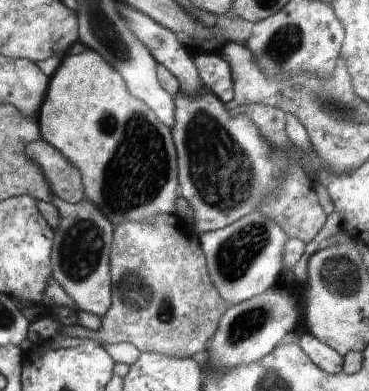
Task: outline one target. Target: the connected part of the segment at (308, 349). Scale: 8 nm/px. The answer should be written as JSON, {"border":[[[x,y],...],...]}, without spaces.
{"border":[[[307,332],[302,334],[298,345],[318,366],[321,366],[329,374],[337,374],[343,371],[344,357],[314,334]]]}

